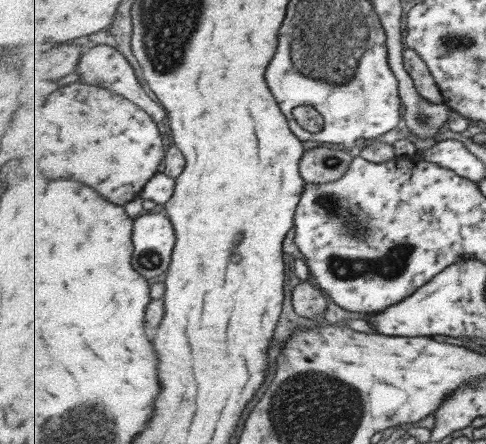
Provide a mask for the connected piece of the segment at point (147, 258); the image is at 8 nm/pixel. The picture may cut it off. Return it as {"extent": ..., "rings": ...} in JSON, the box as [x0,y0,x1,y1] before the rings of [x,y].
{"extent":[133,210,177,280],"rings":[[[160,210],[142,212],[135,219],[133,265],[148,280],[168,271],[177,233],[170,218]]]}

